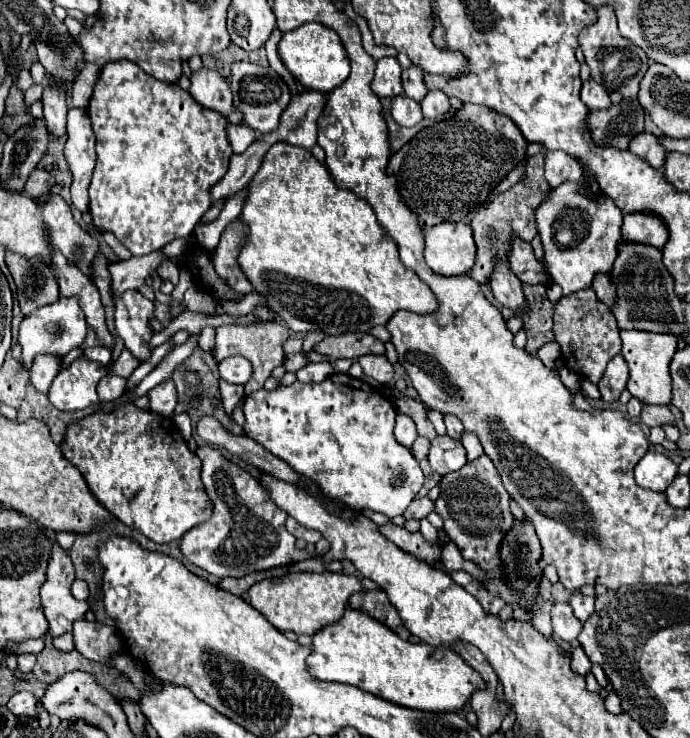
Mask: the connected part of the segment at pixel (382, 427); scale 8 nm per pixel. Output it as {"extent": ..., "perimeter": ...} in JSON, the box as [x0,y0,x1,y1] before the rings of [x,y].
{"extent":[244,374,424,518],"perimeter":[[[330,374],[320,384],[294,382],[290,386],[278,386],[276,390],[258,390],[248,396],[244,406],[244,432],[252,440],[260,442],[274,456],[288,462],[298,474],[312,480],[320,490],[350,508],[382,512],[388,518],[404,514],[408,504],[416,498],[422,488],[424,474],[420,464],[408,448],[394,442],[394,418],[396,408],[370,384],[352,378],[348,374]]]}

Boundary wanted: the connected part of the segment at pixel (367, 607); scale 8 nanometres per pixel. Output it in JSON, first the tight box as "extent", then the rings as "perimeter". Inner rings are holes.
{"extent":[348,590,410,640],"perimeter":[[[368,590],[368,592],[362,592],[362,594],[352,594],[348,604],[350,604],[350,608],[360,610],[360,612],[372,616],[374,620],[382,622],[384,626],[394,630],[400,638],[404,638],[404,640],[410,638],[410,632],[404,628],[402,618],[398,616],[394,606],[390,604],[384,590]]]}

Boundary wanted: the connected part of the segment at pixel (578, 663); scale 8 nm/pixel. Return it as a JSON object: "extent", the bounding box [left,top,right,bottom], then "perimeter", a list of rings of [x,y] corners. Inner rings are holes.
{"extent":[570,648,592,676],"perimeter":[[[576,648],[576,650],[572,650],[570,652],[570,658],[572,658],[572,662],[570,662],[570,666],[572,666],[572,670],[576,672],[576,674],[580,674],[580,676],[586,676],[588,672],[590,672],[590,668],[592,668],[592,662],[582,654],[582,648]]]}

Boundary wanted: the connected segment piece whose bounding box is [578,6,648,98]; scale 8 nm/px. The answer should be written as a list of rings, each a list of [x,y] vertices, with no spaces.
[[[600,6],[600,8],[596,8],[596,12],[598,12],[596,24],[586,26],[578,36],[586,64],[592,70],[592,78],[598,84],[606,86],[608,92],[618,90],[624,98],[636,98],[638,90],[640,90],[640,80],[648,70],[648,58],[642,48],[634,46],[630,40],[620,36],[620,32],[616,28],[616,16],[610,6]]]

